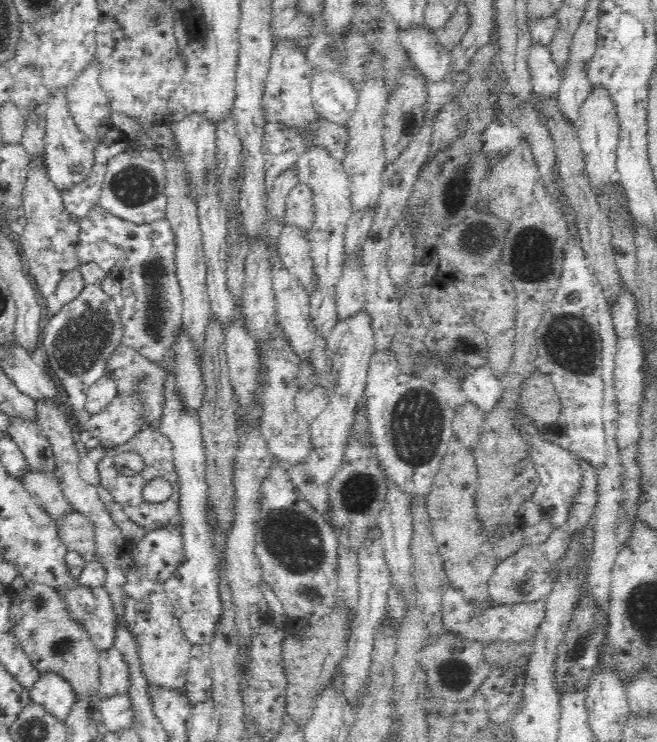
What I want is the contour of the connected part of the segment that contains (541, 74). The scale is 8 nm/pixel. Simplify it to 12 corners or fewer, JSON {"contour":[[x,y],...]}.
{"contour":[[532,42],[527,58],[536,97],[557,95],[563,78],[551,52]]}

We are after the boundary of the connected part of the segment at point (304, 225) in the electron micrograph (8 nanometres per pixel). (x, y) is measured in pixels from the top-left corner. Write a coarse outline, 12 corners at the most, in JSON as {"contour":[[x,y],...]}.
{"contour":[[298,183],[286,197],[284,226],[309,232],[313,190]]}

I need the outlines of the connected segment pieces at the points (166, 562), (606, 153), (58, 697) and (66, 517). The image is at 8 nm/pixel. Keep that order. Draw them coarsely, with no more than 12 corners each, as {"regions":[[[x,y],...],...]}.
{"regions":[[[176,520],[128,540],[132,567],[166,583],[183,564]],[[594,86],[573,123],[589,182],[616,177],[620,122],[604,87]],[[42,672],[31,703],[62,721],[77,698],[72,685],[53,672]],[[74,510],[56,521],[68,551],[97,561],[92,521]]]}

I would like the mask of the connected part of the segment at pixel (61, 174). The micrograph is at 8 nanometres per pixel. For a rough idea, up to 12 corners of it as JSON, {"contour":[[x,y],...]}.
{"contour":[[63,90],[49,95],[45,165],[60,192],[90,176],[97,143]]}

